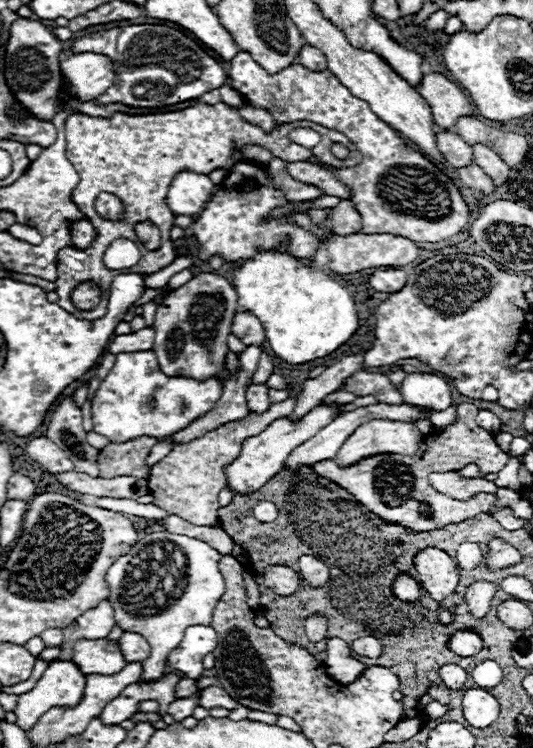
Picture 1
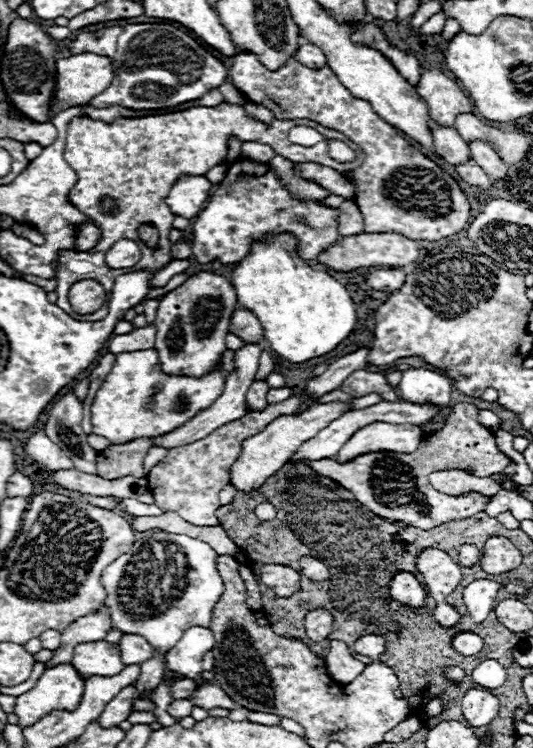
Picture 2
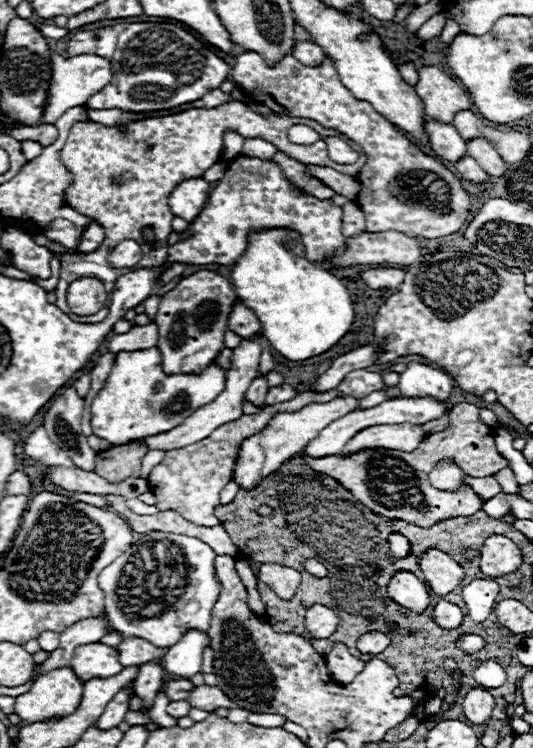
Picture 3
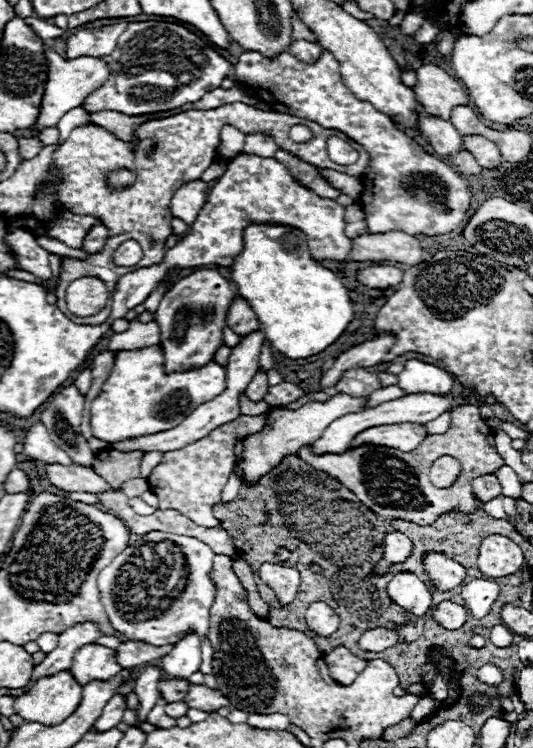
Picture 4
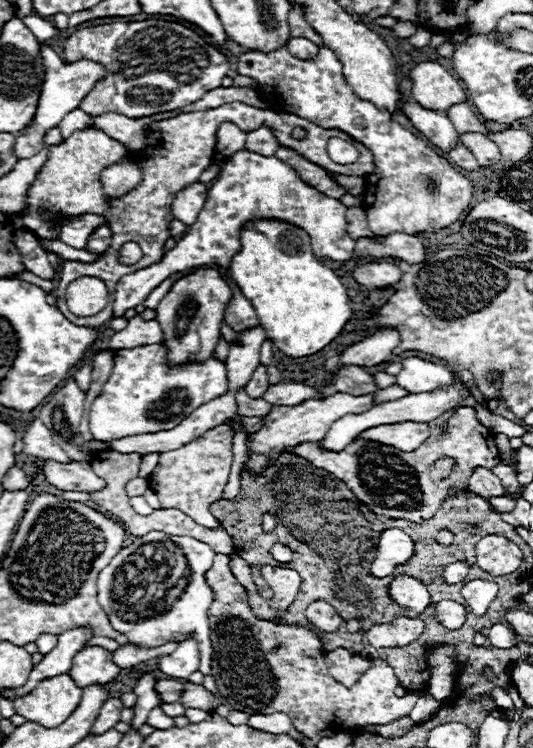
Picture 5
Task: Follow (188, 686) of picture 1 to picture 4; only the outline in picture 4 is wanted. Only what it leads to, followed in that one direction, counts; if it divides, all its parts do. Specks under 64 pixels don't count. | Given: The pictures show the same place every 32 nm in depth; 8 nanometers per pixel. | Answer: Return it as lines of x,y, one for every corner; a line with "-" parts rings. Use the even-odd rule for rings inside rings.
162,680
158,684
162,698
168,702
180,702
182,696
186,696
186,688
188,688
188,680

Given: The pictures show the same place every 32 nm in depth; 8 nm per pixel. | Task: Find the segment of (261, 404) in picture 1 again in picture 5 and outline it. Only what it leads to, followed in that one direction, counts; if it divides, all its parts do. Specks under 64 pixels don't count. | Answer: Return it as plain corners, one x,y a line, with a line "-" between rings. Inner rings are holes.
260,364
260,366
254,370
250,382
246,384
246,394
252,396
252,398
262,398
264,392
268,390
268,386
270,386
270,384
268,384
268,376
266,376
266,368

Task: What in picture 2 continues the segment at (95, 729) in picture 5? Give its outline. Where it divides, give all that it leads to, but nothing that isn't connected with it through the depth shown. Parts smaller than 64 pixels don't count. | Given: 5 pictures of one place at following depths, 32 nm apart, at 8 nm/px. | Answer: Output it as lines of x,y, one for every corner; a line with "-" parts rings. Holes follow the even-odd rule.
134,686
124,688
118,696
114,696
114,700
110,700
110,704
106,704
102,716
98,718
98,724
102,728
112,728
112,726
118,726
120,722
124,722
126,716
132,712
134,698
140,698
136,688

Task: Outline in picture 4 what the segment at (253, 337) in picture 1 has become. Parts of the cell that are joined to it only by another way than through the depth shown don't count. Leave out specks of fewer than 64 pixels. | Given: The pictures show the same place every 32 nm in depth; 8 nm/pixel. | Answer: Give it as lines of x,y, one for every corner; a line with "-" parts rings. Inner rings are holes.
240,294
234,296
234,300
232,300
230,308
228,308
226,324
236,334
246,334
246,332
252,332
252,330
258,330
260,328
260,322
258,322
254,310
250,308
250,304

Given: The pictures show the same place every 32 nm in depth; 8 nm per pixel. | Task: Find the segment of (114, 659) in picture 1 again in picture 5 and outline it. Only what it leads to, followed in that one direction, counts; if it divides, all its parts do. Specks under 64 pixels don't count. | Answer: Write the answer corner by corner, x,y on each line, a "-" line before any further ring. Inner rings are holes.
84,646
78,656
74,656
70,676
82,688
92,684
110,684
118,678
122,670
112,662
112,652
98,646

